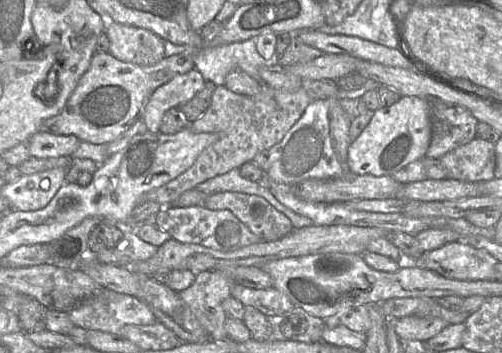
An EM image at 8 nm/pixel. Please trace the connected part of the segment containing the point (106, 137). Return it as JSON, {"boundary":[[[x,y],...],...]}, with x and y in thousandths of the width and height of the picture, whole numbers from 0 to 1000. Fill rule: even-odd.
{"boundary":[[[189,147],[177,195],[159,221],[122,320],[86,343],[76,374],[147,382],[183,408],[217,408],[287,329],[289,306],[317,244],[384,193],[378,150],[357,150],[327,161],[307,184],[281,187],[239,173],[217,147]]]}

